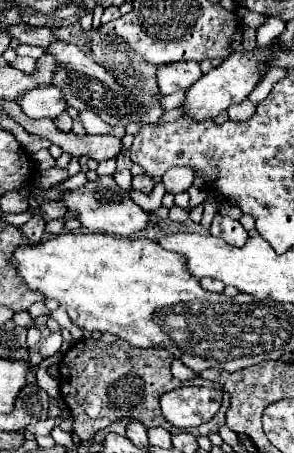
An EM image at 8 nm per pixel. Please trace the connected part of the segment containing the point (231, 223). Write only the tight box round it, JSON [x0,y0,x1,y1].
[209,214,249,246]

